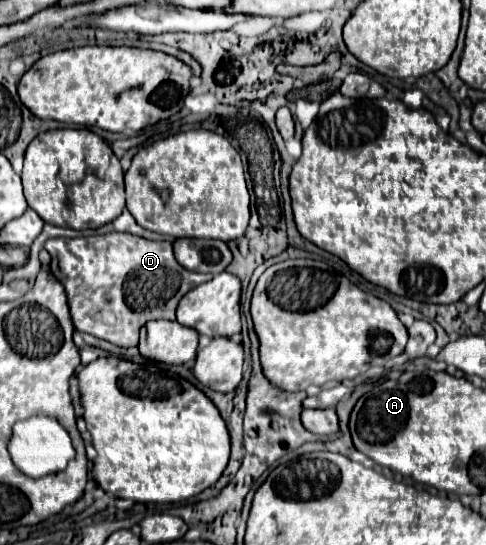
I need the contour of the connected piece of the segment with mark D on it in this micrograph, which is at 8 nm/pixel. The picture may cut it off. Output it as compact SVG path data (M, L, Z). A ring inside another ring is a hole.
M110 232L104 236L50 238L46 240L44 248L52 256L50 268L58 280L60 280L60 270L62 270L62 286L68 296L68 306L70 306L70 314L72 314L76 330L104 338L116 346L136 346L140 328L148 320L158 320L158 318L176 320L176 306L180 298L194 286L210 280L210 274L184 270L176 262L172 254L172 242L168 240L146 240L146 238L132 236L132 234Z

